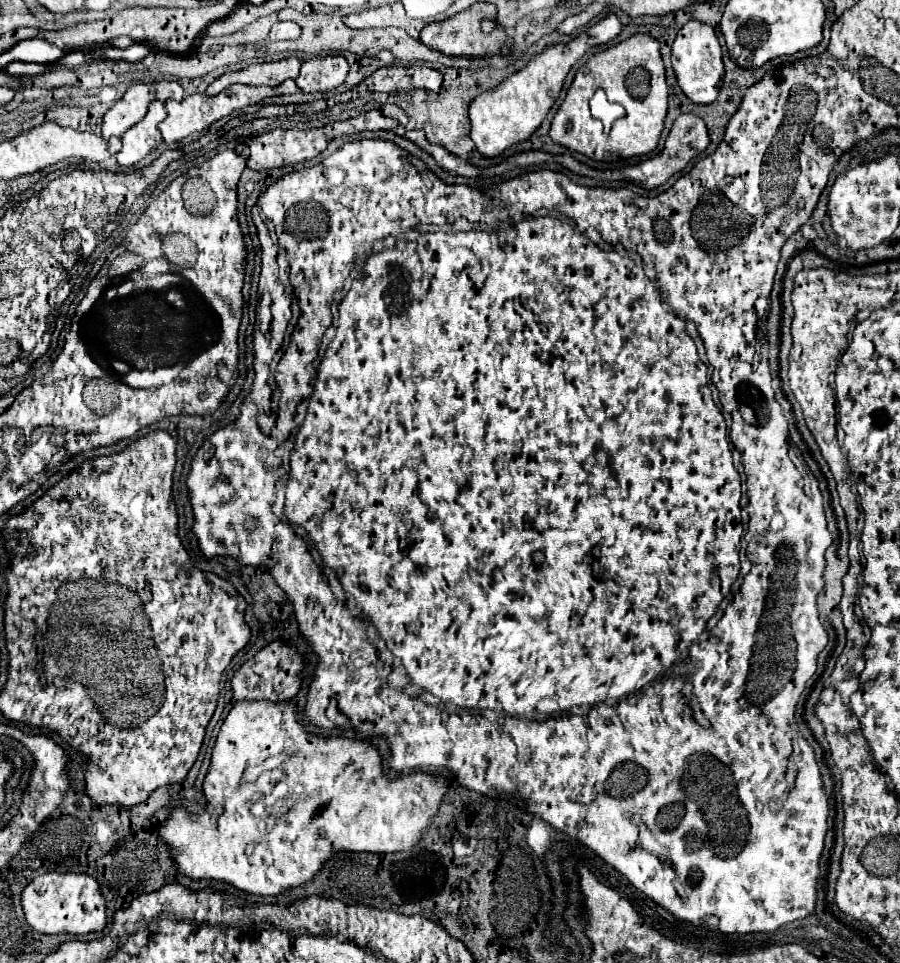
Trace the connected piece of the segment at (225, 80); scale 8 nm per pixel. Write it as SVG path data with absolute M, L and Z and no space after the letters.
M286 58L286 60L278 60L278 62L268 62L268 64L252 64L244 70L236 70L236 72L226 72L224 76L216 78L206 94L208 96L216 96L220 94L224 88L228 88L230 84L252 84L252 86L278 86L282 84L286 78L298 78L298 70L300 70L300 60L298 58Z

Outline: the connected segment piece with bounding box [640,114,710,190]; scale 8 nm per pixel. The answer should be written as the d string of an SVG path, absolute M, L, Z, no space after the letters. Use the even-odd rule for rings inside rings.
M680 114L672 124L672 130L670 130L670 134L668 134L668 138L664 142L664 150L658 156L654 156L652 160L646 160L646 162L640 164L640 172L642 172L640 186L646 188L646 190L654 190L654 188L662 186L670 176L684 170L686 164L696 154L704 152L708 142L710 142L710 138L708 138L708 130L706 130L706 124L702 122L702 118L698 118L694 114Z

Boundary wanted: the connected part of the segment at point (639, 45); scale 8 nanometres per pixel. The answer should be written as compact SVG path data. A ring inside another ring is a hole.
M634 34L620 44L594 54L582 68L578 68L574 82L568 88L564 102L552 120L550 138L574 152L586 154L588 158L599 162L610 162L608 152L616 152L614 142L622 142L620 144L622 148L618 150L622 154L616 156L623 159L640 156L652 152L658 146L666 110L668 110L668 86L664 76L664 64L660 58L660 42L648 34ZM598 88L606 90L606 96L614 98L614 102L622 104L624 108L623 117L614 123L609 136L602 132L600 122L586 122L592 120L588 108L590 94L594 94L594 90Z

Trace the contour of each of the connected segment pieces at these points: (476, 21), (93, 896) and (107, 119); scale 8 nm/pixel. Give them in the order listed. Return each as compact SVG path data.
M476 2L476 4L472 4L468 10L458 12L458 14L446 18L446 20L442 20L442 22L426 24L426 26L422 28L422 32L420 32L420 40L422 40L426 46L430 46L430 48L434 48L434 50L438 50L438 52L442 52L442 54L448 54L448 56L460 56L460 54L462 54L462 56L496 54L496 52L502 50L504 42L508 40L508 38L506 38L508 32L502 30L500 26L496 26L496 30L494 30L492 34L482 34L482 30L480 30L480 22L482 22L484 18L494 20L494 16L496 16L496 6L494 6L494 4Z
M46 872L24 888L22 910L28 926L40 934L88 934L106 926L106 902L100 896L100 884L86 874Z
M152 82L152 84L132 84L126 94L106 112L102 120L102 136L122 136L128 128L146 116L148 104L152 100L176 100L182 102L184 90L178 82Z

